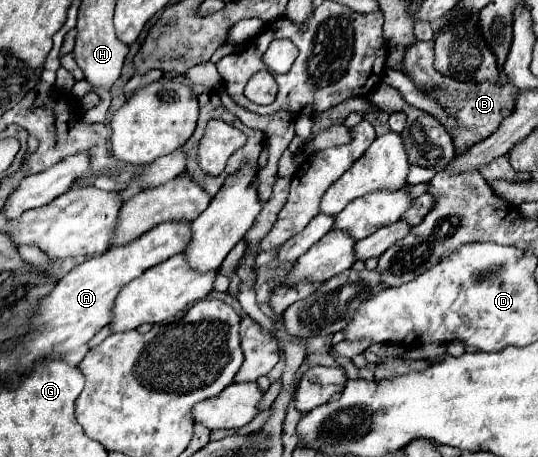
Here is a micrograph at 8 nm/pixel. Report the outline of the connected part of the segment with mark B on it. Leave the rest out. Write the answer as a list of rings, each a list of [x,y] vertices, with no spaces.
[[[419,41],[417,45],[409,47],[405,53],[405,61],[403,61],[403,73],[409,75],[415,83],[415,87],[431,97],[433,101],[437,101],[439,105],[443,105],[445,111],[449,111],[453,117],[457,117],[459,121],[459,129],[473,129],[473,133],[459,133],[459,129],[447,129],[447,133],[453,137],[453,145],[457,151],[465,153],[465,149],[473,147],[475,143],[483,141],[485,137],[489,137],[491,133],[495,133],[495,129],[499,127],[499,123],[503,121],[503,117],[509,117],[515,109],[515,95],[517,89],[515,85],[507,83],[491,83],[491,81],[483,81],[483,83],[475,83],[475,81],[455,81],[453,77],[443,77],[443,73],[439,73],[433,67],[433,41]]]

